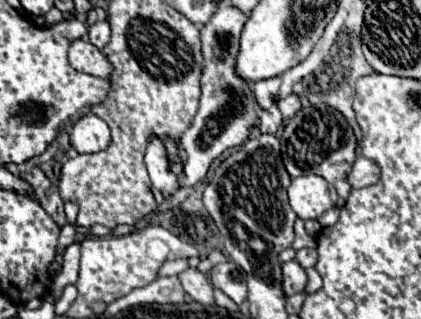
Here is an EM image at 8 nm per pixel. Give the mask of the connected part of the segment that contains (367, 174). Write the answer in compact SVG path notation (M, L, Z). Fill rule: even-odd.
M359 155L351 167L351 175L347 175L347 181L353 189L369 187L369 185L379 181L379 167L373 161Z

